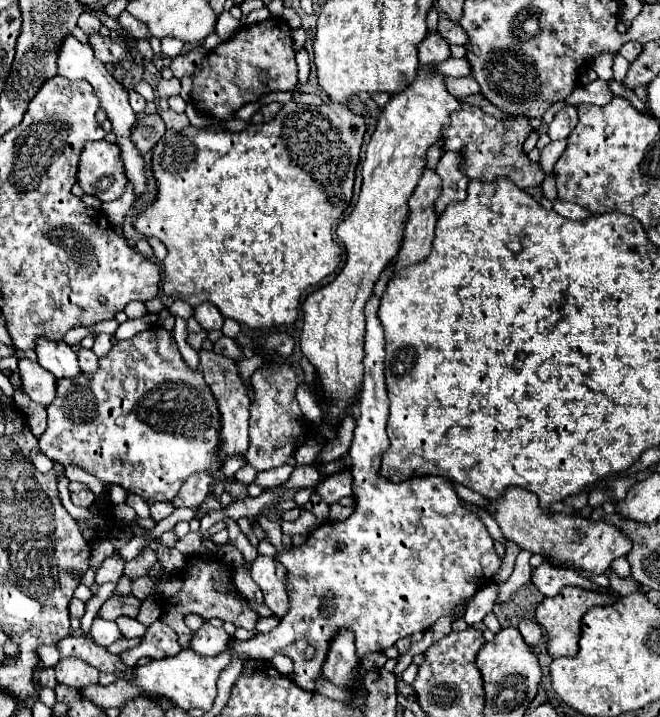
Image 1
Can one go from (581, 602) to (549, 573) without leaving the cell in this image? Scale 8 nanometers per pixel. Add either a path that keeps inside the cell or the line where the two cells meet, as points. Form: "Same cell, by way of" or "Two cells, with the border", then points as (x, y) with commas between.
Two cells, with the border (546, 597), (557, 596), (557, 594), (559, 594), (559, 592), (565, 586), (568, 585), (593, 590), (600, 589)

